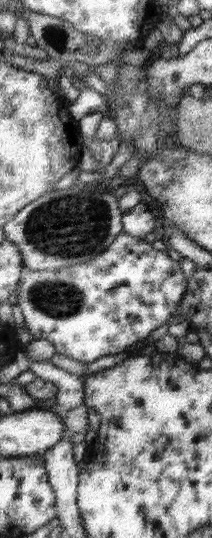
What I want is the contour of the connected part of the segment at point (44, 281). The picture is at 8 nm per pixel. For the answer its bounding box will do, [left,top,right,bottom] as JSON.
[16,230,188,363]

